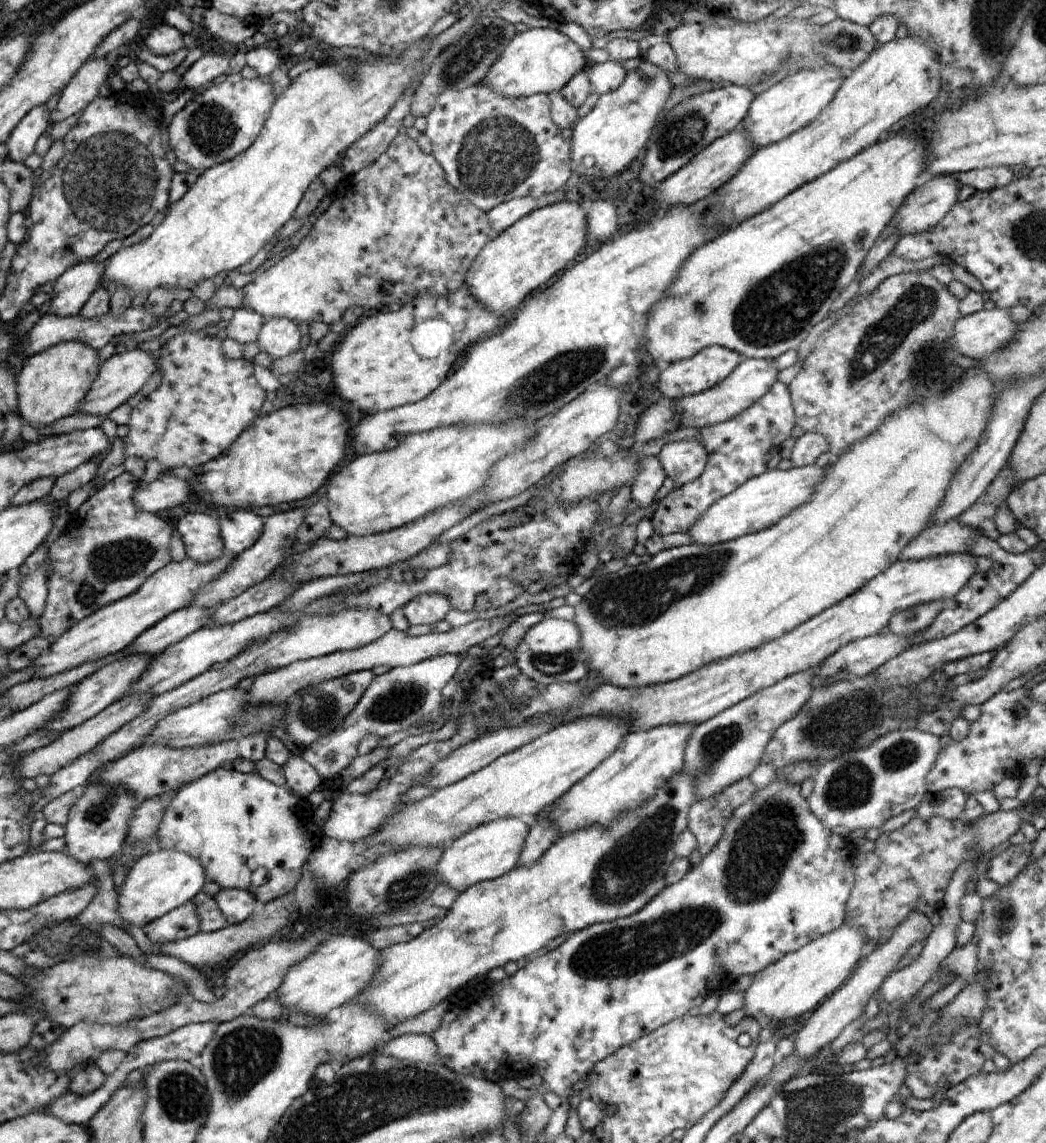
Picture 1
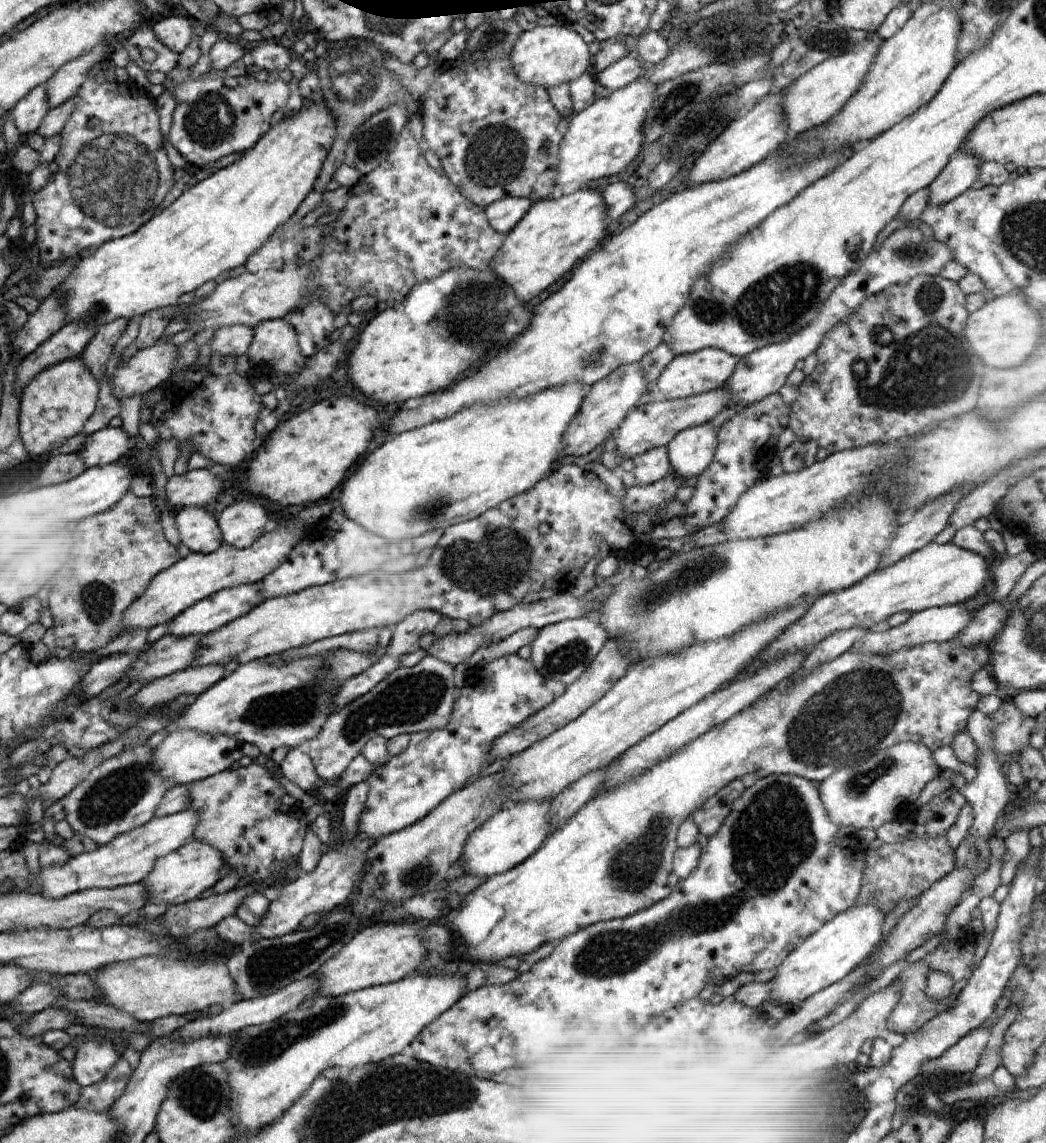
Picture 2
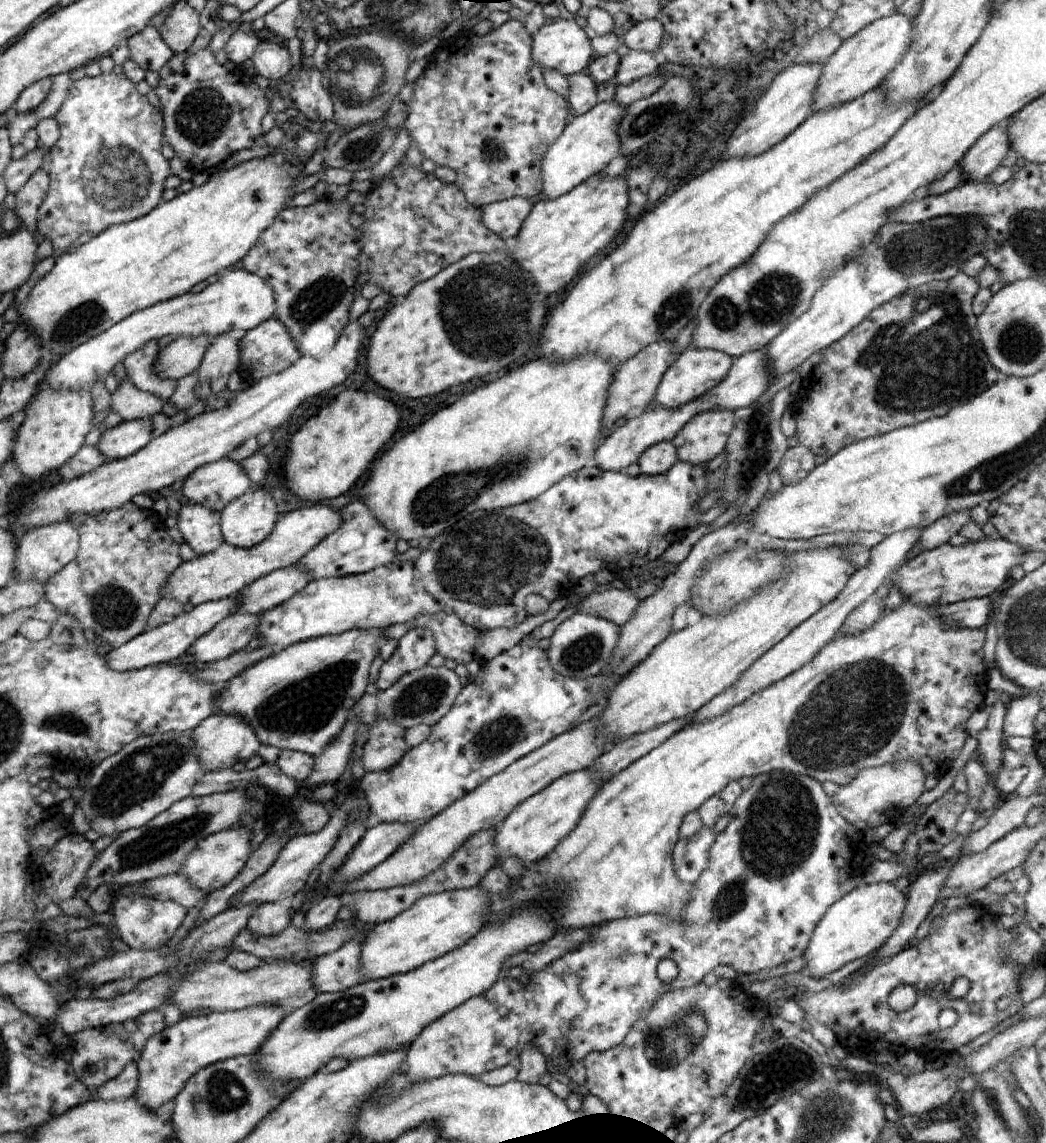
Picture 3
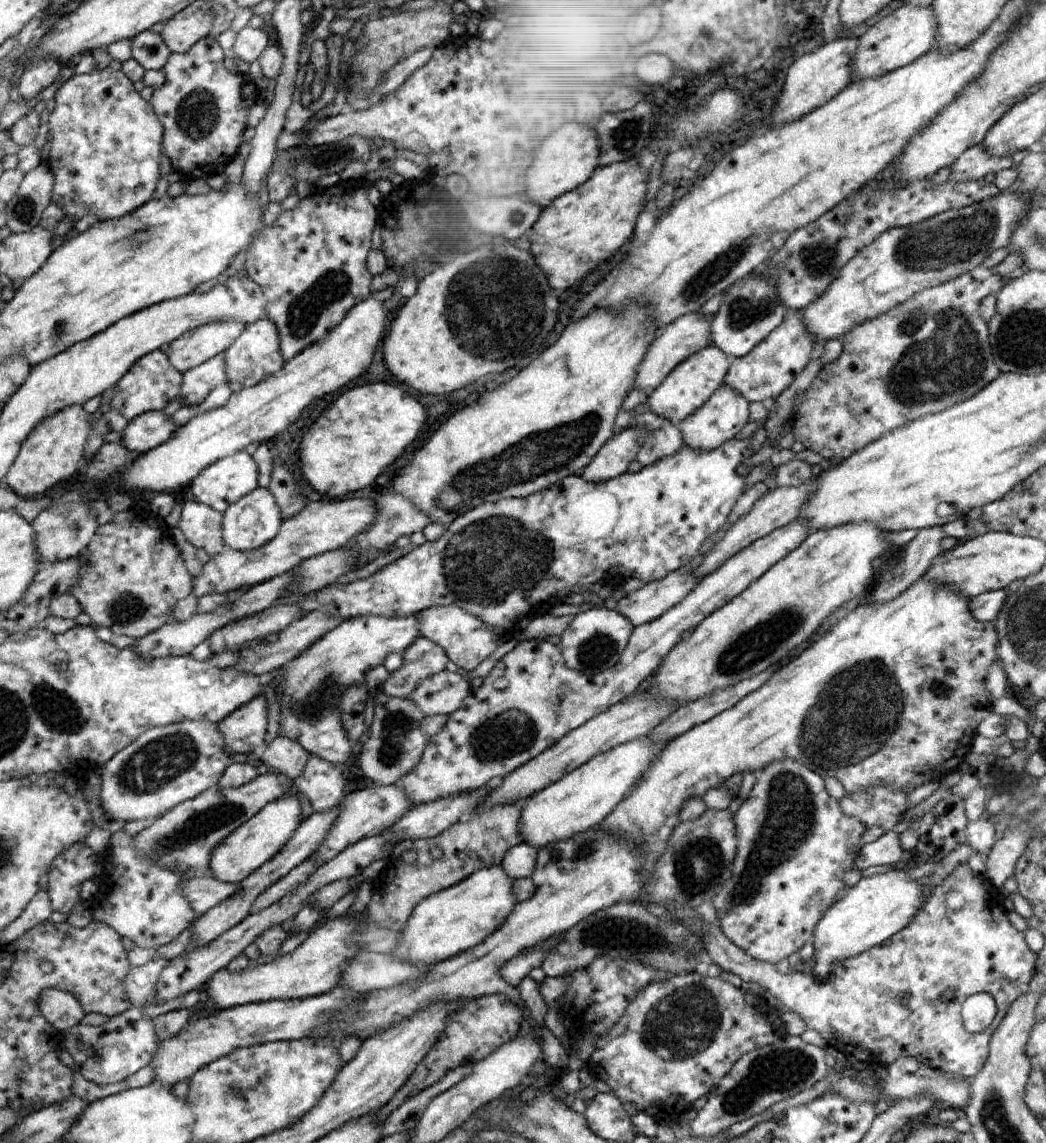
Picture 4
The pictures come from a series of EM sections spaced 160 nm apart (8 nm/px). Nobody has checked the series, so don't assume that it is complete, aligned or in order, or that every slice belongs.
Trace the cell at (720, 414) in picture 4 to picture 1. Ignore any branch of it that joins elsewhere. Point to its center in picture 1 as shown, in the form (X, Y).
(683, 461)

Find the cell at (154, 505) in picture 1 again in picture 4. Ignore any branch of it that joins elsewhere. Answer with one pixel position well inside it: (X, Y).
(226, 482)

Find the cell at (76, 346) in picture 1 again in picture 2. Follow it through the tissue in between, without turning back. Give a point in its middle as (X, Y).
(56, 405)

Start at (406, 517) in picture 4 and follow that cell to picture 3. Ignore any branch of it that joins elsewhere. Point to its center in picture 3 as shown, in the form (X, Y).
(361, 545)

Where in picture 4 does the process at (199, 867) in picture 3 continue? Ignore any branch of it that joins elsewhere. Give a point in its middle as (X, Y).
(243, 854)

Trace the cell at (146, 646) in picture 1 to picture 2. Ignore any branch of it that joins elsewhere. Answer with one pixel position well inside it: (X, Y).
(233, 603)

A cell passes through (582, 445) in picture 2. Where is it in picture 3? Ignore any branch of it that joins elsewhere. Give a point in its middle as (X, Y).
(638, 378)

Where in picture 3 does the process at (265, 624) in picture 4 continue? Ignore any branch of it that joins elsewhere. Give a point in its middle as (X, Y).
(234, 633)

